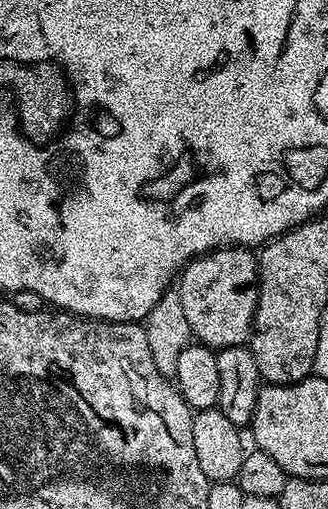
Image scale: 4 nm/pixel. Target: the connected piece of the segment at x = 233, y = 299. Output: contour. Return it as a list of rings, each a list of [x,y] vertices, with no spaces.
[[[224,246],[221,250],[211,250],[191,259],[178,275],[177,289],[191,333],[202,345],[216,351],[244,345],[250,339],[251,325],[255,319],[259,299],[259,259],[250,249],[242,246]]]

